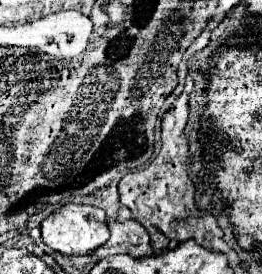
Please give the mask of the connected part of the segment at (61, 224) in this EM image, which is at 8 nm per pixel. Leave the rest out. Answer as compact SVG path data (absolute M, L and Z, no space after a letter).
M63 205L59 211L51 213L41 223L41 239L47 247L63 253L63 255L87 255L93 253L97 247L101 247L109 239L107 229L107 215L103 209L91 207L91 205Z

